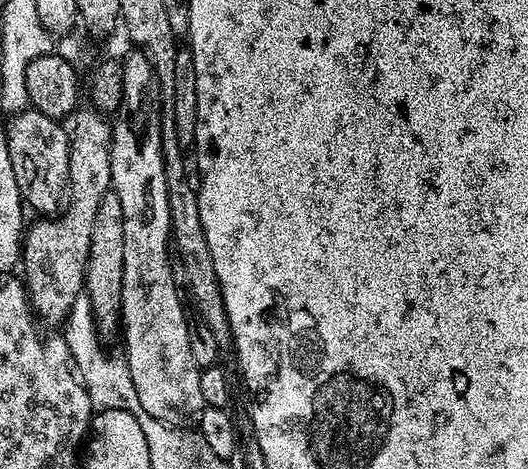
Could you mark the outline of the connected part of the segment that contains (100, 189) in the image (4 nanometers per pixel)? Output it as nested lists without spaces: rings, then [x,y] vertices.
[[[83,109],[75,112],[71,120],[72,127],[68,144],[70,145],[70,169],[68,170],[68,186],[66,188],[66,206],[62,213],[55,217],[37,218],[37,223],[27,228],[22,239],[22,282],[28,293],[28,301],[32,305],[37,320],[48,323],[63,324],[72,312],[74,301],[84,291],[84,271],[88,267],[90,253],[90,229],[94,229],[94,213],[98,213],[98,205],[102,197],[112,186],[112,166],[110,165],[110,149],[112,148],[112,123],[101,112],[95,109]]]

